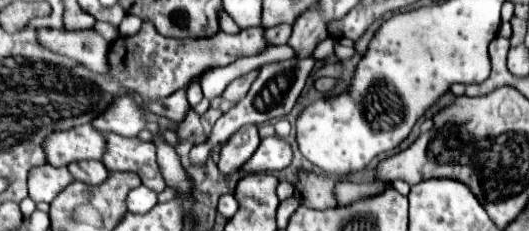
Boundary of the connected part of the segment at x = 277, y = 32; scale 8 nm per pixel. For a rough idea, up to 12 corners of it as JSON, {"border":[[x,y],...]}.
{"border":[[283,23],[267,29],[273,45],[283,45],[291,37],[293,25]]}

